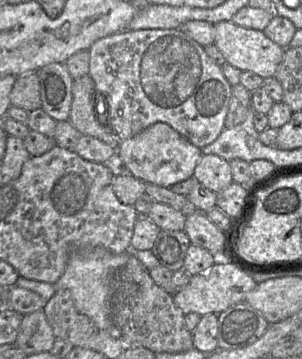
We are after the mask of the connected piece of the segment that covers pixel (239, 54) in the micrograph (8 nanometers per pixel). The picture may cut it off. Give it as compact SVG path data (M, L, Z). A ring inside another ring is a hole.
M220 21L214 24L214 44L221 51L226 62L241 71L252 71L262 78L275 75L282 60L285 48L269 39L263 31L239 26L231 21Z

